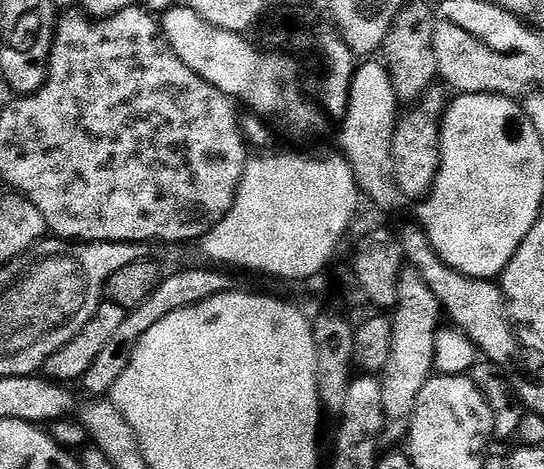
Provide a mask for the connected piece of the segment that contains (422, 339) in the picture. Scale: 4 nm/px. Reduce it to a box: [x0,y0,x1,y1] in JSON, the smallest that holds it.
[382,267,442,441]

